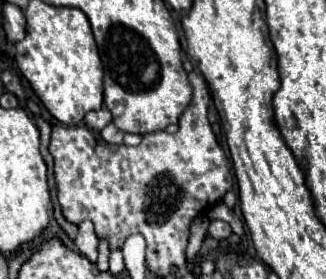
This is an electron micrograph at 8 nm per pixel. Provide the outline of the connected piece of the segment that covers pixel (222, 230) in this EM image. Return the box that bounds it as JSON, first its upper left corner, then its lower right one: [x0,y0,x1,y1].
[208,220,232,240]

